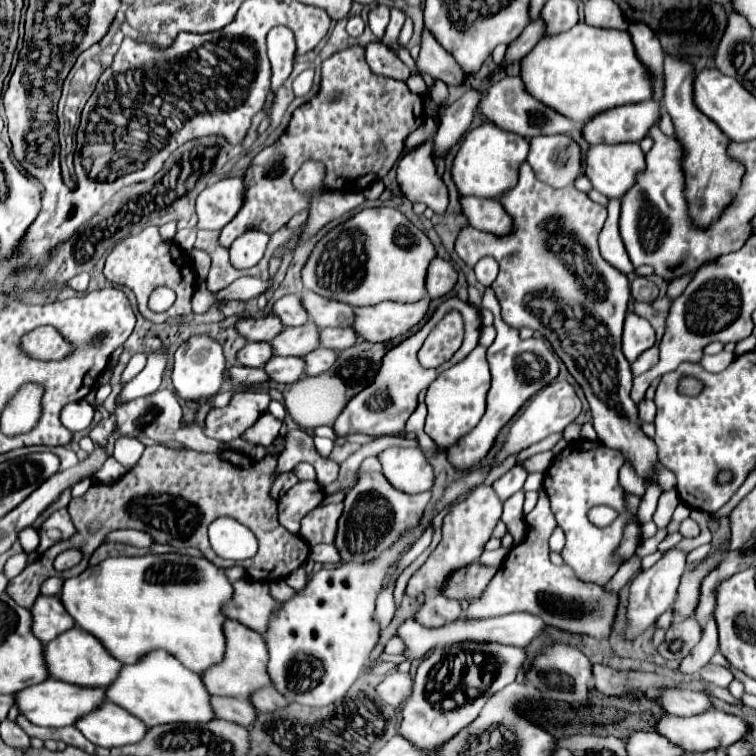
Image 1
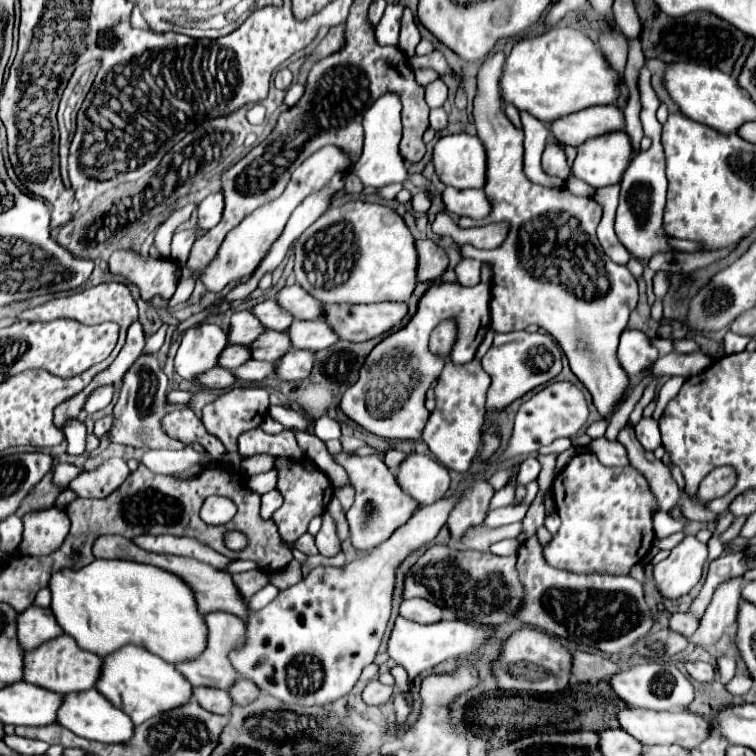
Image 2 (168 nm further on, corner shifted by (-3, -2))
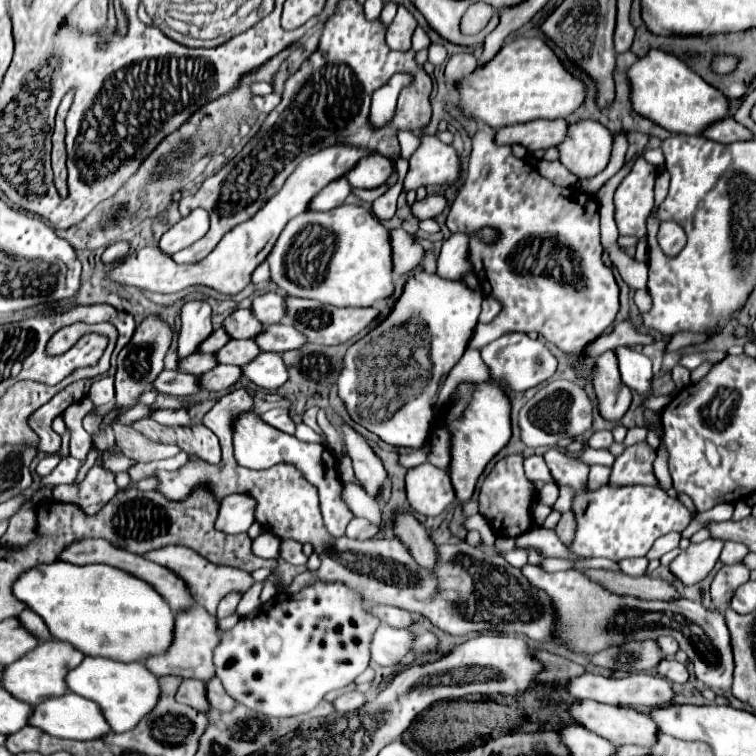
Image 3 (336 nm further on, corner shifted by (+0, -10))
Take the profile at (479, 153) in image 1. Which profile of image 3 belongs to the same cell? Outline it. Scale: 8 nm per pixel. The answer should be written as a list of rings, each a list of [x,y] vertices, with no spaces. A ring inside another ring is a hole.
[[[424,133],[424,135],[420,135],[420,139],[422,139],[422,145],[408,161],[410,167],[408,167],[408,173],[404,177],[404,189],[412,191],[418,187],[426,187],[426,185],[442,185],[442,187],[454,185],[462,173],[462,161],[460,161],[460,155],[456,153],[456,149],[452,145],[438,141],[434,135]]]

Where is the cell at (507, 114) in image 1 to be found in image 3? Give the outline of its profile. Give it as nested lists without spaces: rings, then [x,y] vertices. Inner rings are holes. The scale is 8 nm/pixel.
[[[432,43],[430,49],[428,49],[428,61],[436,67],[436,65],[442,65],[446,61],[446,49],[438,43]]]

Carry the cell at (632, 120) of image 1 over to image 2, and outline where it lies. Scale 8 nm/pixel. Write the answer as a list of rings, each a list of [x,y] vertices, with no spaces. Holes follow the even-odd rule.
[[[597,105],[565,115],[565,119],[555,119],[549,123],[549,131],[561,145],[581,145],[593,135],[605,135],[605,131],[623,129],[623,111],[615,105]]]

